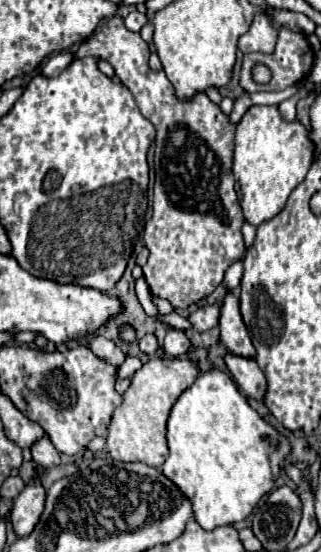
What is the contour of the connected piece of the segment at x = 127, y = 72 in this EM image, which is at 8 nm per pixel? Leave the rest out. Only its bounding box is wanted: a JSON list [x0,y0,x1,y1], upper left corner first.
[75,16,245,310]

